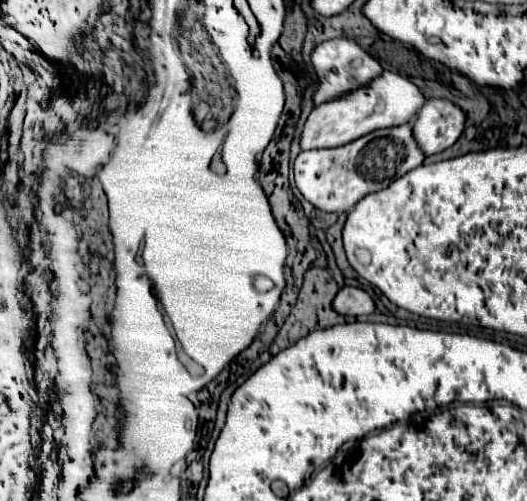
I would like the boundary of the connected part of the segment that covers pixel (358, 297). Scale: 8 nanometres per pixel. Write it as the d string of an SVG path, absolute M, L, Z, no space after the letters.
M345 286L337 292L333 308L343 316L361 316L361 314L371 314L375 310L375 302L365 290Z

